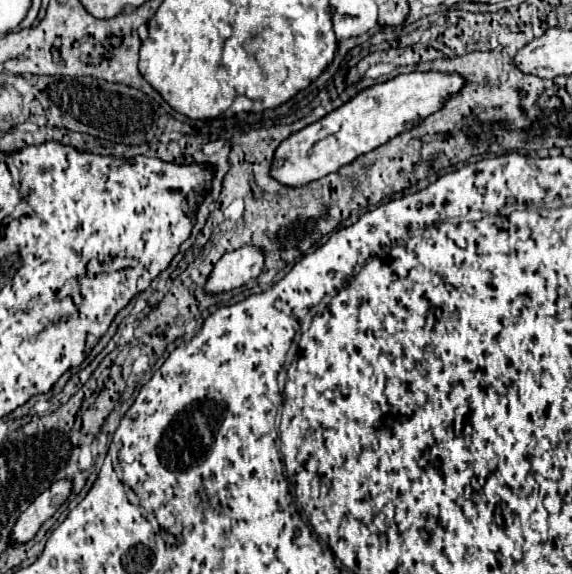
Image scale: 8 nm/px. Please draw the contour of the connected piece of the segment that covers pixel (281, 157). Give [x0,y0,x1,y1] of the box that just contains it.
[271,72,465,188]

